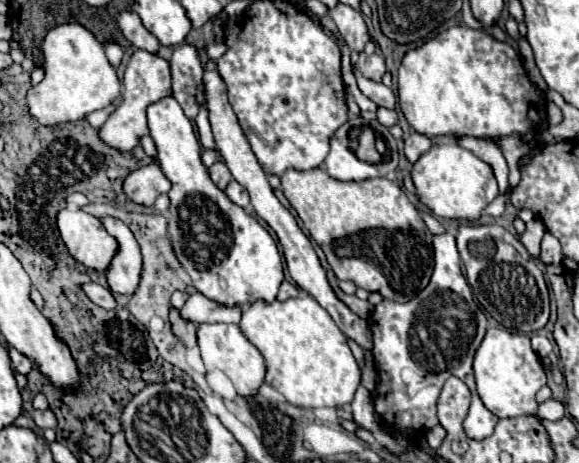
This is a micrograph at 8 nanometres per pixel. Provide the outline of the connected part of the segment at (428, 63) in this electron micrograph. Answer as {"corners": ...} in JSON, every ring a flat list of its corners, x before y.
{"corners":[[457,25,405,53,399,67,399,105,411,129,427,137,473,135,487,139,497,135,525,133,533,123,541,121,543,99,531,85,523,69,521,55,511,43,499,41,481,29]]}

